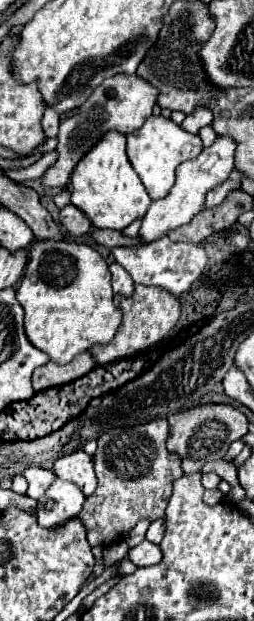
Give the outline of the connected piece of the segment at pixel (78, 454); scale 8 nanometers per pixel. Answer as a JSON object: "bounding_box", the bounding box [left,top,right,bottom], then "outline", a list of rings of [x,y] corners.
{"bounding_box":[54,451,96,497],"outline":[[[74,451],[70,455],[64,455],[54,461],[54,471],[58,477],[72,481],[78,485],[78,489],[88,497],[96,491],[96,475],[94,475],[94,463],[92,457],[84,451]]]}

